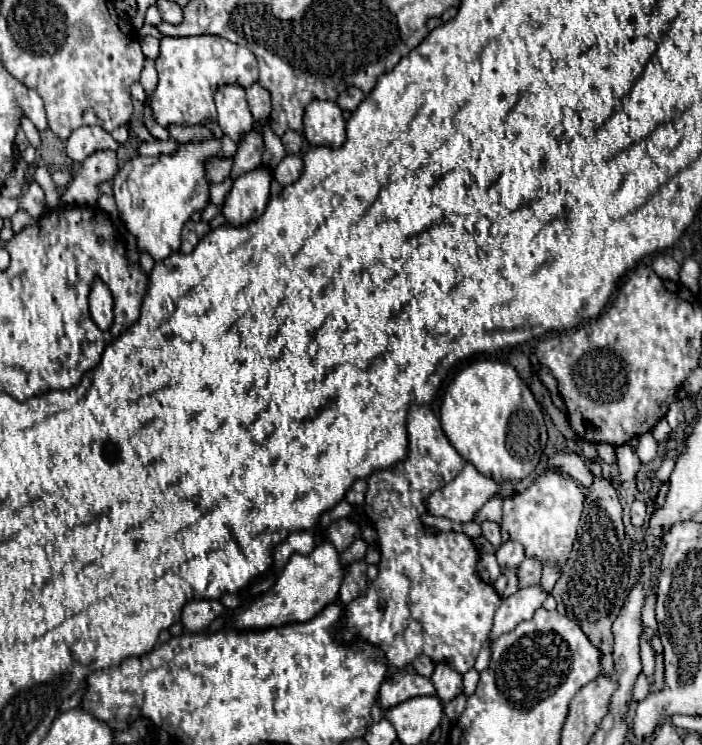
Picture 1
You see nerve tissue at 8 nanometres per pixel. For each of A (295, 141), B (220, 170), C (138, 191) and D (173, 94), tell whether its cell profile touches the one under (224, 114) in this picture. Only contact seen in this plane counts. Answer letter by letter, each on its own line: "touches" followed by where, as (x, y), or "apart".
A: apart
B: apart
C: touches (231, 137)
D: touches (218, 87)

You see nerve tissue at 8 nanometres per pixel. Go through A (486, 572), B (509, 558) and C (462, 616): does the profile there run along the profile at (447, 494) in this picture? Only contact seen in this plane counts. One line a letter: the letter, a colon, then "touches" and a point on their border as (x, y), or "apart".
A: apart
B: apart
C: touches (443, 486)

